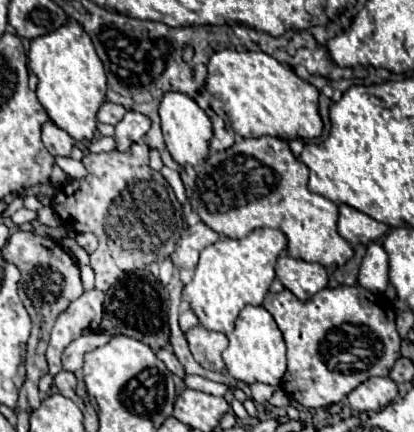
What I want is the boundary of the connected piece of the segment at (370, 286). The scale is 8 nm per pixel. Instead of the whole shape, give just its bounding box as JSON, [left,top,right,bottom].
[359,242,389,294]

